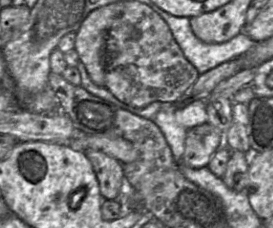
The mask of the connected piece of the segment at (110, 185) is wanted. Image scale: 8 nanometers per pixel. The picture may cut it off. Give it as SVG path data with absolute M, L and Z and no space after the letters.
M101 151L84 152L97 176L100 192L104 200L117 200L124 177L123 164Z

